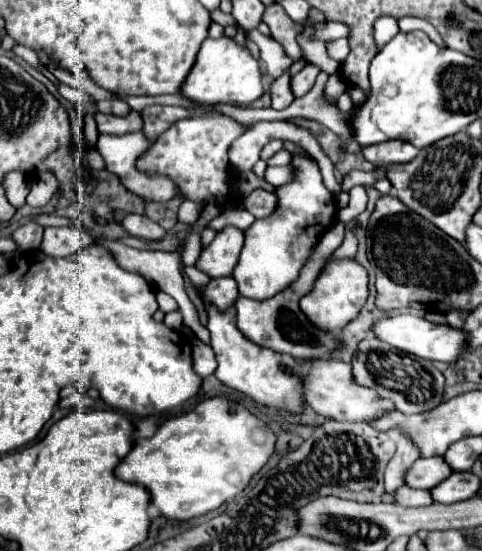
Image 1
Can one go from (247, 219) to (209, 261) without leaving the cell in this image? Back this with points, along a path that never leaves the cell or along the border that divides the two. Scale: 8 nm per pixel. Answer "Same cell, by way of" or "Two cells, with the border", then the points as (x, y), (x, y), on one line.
Two cells, with the border (217, 232), (221, 231), (224, 227), (227, 227), (228, 225), (233, 225), (234, 227), (238, 226), (240, 229), (242, 229), (242, 231), (245, 231)

